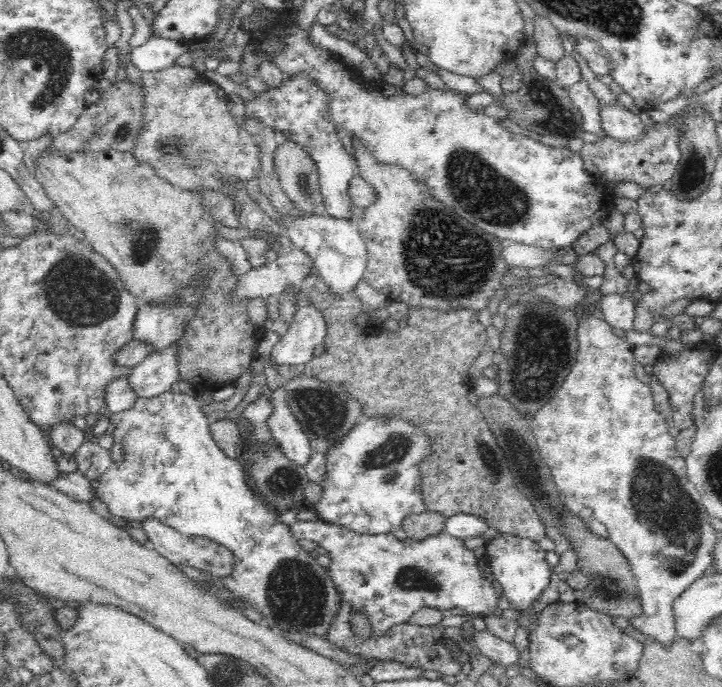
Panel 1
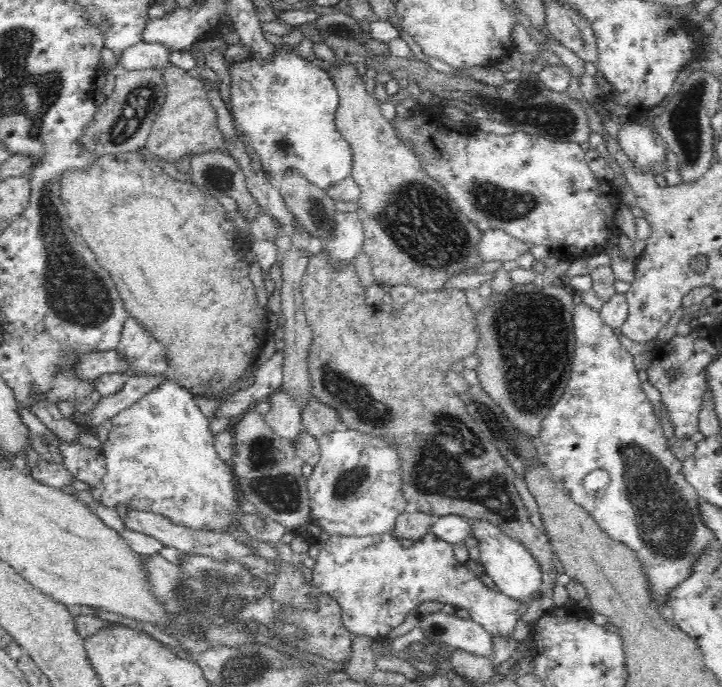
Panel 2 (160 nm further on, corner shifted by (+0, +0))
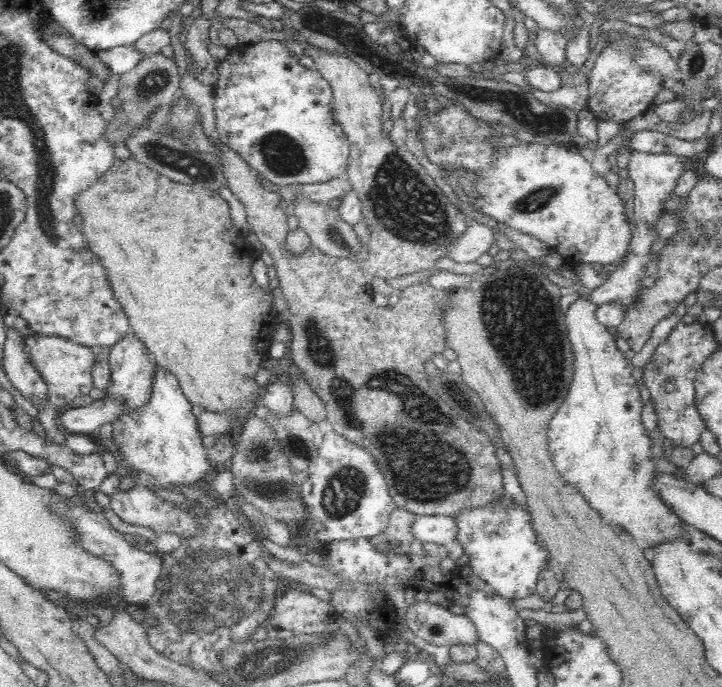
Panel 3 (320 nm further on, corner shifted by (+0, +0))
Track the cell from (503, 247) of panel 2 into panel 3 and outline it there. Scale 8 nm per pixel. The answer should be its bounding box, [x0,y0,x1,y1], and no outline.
[450,220,498,262]

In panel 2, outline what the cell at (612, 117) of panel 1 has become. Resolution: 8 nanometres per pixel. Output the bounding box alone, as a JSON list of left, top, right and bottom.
[618,119,667,171]

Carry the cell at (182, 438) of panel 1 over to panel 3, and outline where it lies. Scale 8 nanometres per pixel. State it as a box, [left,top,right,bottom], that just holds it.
[100,369,215,497]

